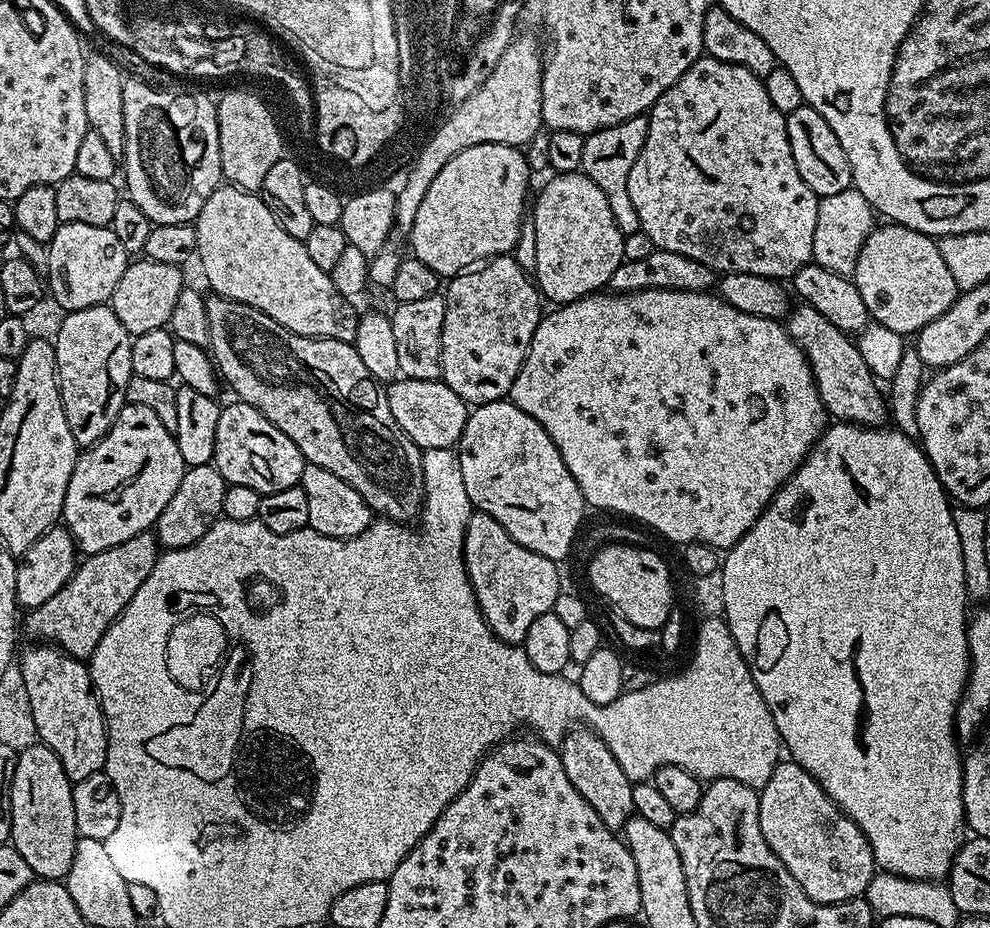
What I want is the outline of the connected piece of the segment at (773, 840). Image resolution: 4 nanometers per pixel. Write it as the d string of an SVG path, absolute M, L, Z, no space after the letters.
M791 762L777 764L770 782L759 789L760 825L766 846L778 854L782 866L794 874L794 882L806 890L806 898L819 904L841 904L865 895L872 877L878 872L872 847L862 830L822 790L822 786L802 766Z

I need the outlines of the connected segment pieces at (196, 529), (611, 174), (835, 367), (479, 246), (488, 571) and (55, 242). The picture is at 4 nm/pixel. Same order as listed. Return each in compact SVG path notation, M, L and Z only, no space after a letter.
M215 464L185 467L182 482L178 482L178 490L174 490L174 498L166 502L166 510L158 514L154 525L161 549L194 546L194 542L198 542L198 538L202 538L202 534L206 534L206 530L210 530L210 526L214 526L223 517L222 498L226 498L227 489L228 483Z
M647 115L635 116L626 122L618 122L618 126L606 126L597 132L585 135L582 146L582 162L580 171L606 194L606 202L610 202L610 211L614 214L614 222L618 222L618 230L625 236L640 231L638 210L634 210L634 202L630 202L628 183L630 169L638 162L638 154L642 154L642 146L648 133Z
M803 302L797 303L788 313L786 327L792 341L804 351L804 356L808 359L816 389L824 404L824 411L829 417L846 424L862 424L870 428L881 427L889 419L889 407L886 403L885 393L883 391L880 393L881 385L873 376L870 367L866 366L865 359L859 353L857 341L849 333L838 330L838 326L834 326L834 322L822 318L822 314L818 314L818 310L814 310L809 304Z
M479 144L478 146L470 146L466 150L462 150L454 158L450 158L450 162L446 162L446 166L442 166L442 170L438 170L438 178L434 178L434 182L430 182L430 190L426 190L426 198L422 198L422 206L418 206L416 227L414 229L416 245L410 250L411 255L424 262L440 278L459 276L461 272L471 269L481 262L487 262L493 256L509 255L518 242L520 227L526 222L526 204L524 208L524 199L528 196L528 176L530 176L530 169L525 153L519 147L510 144Z
M473 511L466 522L464 565L484 620L493 634L507 644L523 645L526 630L542 614L551 612L562 590L557 561L510 538L508 531L485 512Z
M70 222L69 224L60 224L54 234L54 238L49 240L48 253L50 254L50 270L46 277L46 288L56 299L56 304L64 308L65 313L74 310L86 310L86 306L98 306L99 304L108 304L114 294L114 286L122 278L122 274L128 269L130 263L130 254L122 242L118 242L118 234L114 234L111 226L103 228L102 226L86 226L86 222Z

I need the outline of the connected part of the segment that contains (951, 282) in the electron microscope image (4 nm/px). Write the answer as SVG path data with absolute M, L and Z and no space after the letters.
M891 222L873 227L858 254L854 279L869 317L901 334L915 334L946 314L958 295L956 276L950 274L939 243L931 236Z

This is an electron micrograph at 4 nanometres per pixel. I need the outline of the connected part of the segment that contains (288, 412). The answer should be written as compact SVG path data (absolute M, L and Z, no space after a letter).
M209 295L205 299L204 305L206 306L210 355L223 383L227 387L229 384L236 391L235 399L237 401L254 406L267 420L274 422L274 426L278 426L278 430L282 430L282 434L286 434L286 438L290 438L290 442L294 442L294 446L298 446L298 450L304 455L307 463L322 466L326 470L330 470L330 474L342 478L342 482L346 482L346 486L354 486L354 490L358 490L358 494L362 494L366 506L370 506L377 517L397 522L412 522L415 516L417 519L421 515L424 507L422 450L400 429L398 422L394 422L394 414L390 414L390 402L385 389L370 374L370 370L366 370L362 358L358 358L355 343L321 336L303 336L297 332L291 332L286 326L274 322L274 318L270 318L270 314L262 314L262 310L258 310L254 306L228 300L225 296Z

